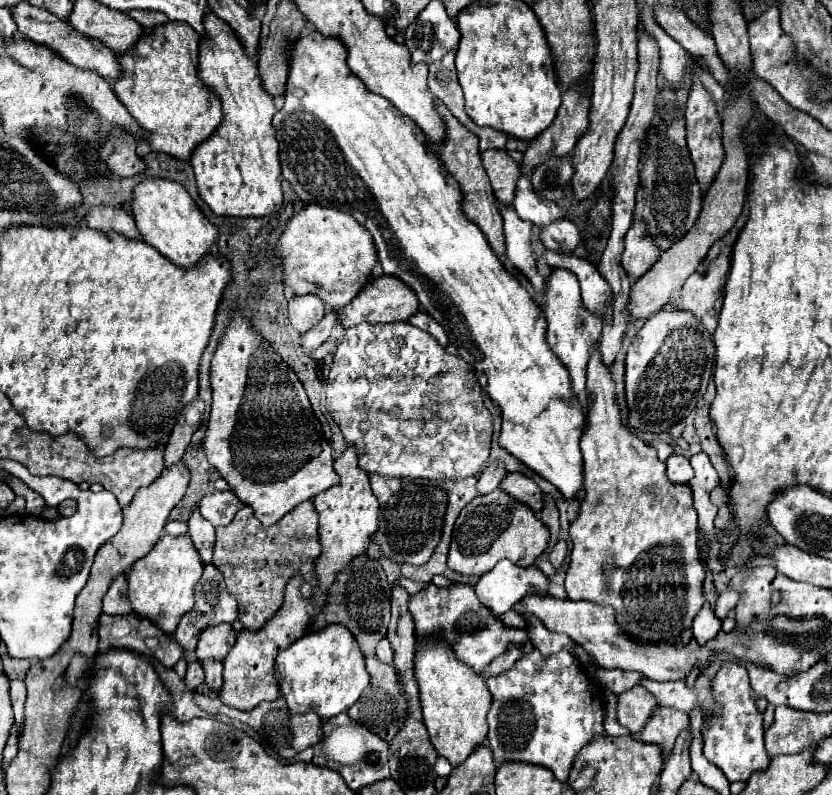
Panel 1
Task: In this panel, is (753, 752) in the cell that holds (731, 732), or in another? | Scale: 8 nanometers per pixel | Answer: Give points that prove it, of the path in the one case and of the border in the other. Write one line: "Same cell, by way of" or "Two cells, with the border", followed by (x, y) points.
Same cell, by way of (739, 747)

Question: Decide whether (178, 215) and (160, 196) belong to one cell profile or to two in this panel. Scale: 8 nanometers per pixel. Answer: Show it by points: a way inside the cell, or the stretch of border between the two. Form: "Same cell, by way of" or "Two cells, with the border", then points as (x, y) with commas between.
Same cell, by way of (170, 207)

